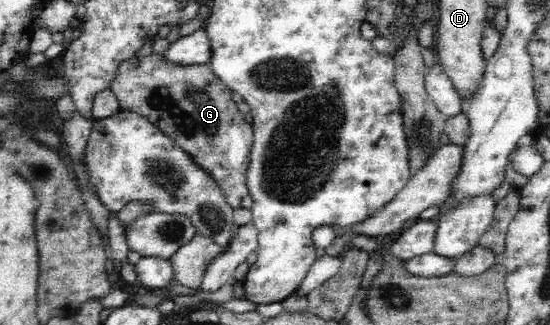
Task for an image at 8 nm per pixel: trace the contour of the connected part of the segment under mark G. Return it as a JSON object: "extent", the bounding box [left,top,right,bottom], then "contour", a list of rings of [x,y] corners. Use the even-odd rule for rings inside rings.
{"extent":[109,54,253,209],"contour":[[[151,54],[144,59],[131,58],[118,67],[117,75],[110,83],[109,90],[115,94],[119,107],[136,112],[149,122],[156,124],[168,139],[192,157],[192,161],[216,180],[224,193],[225,202],[233,209],[240,208],[242,200],[248,196],[246,172],[253,142],[252,124],[245,121],[244,115],[233,102],[232,88],[217,78],[209,64],[172,64],[163,55]]]}

